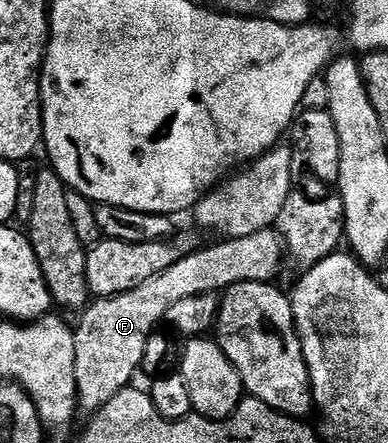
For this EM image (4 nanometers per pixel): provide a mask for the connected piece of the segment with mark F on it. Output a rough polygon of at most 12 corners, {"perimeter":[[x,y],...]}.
{"perimeter":[[273,228],[218,239],[74,329],[78,403],[127,388],[180,299],[275,280]]}

